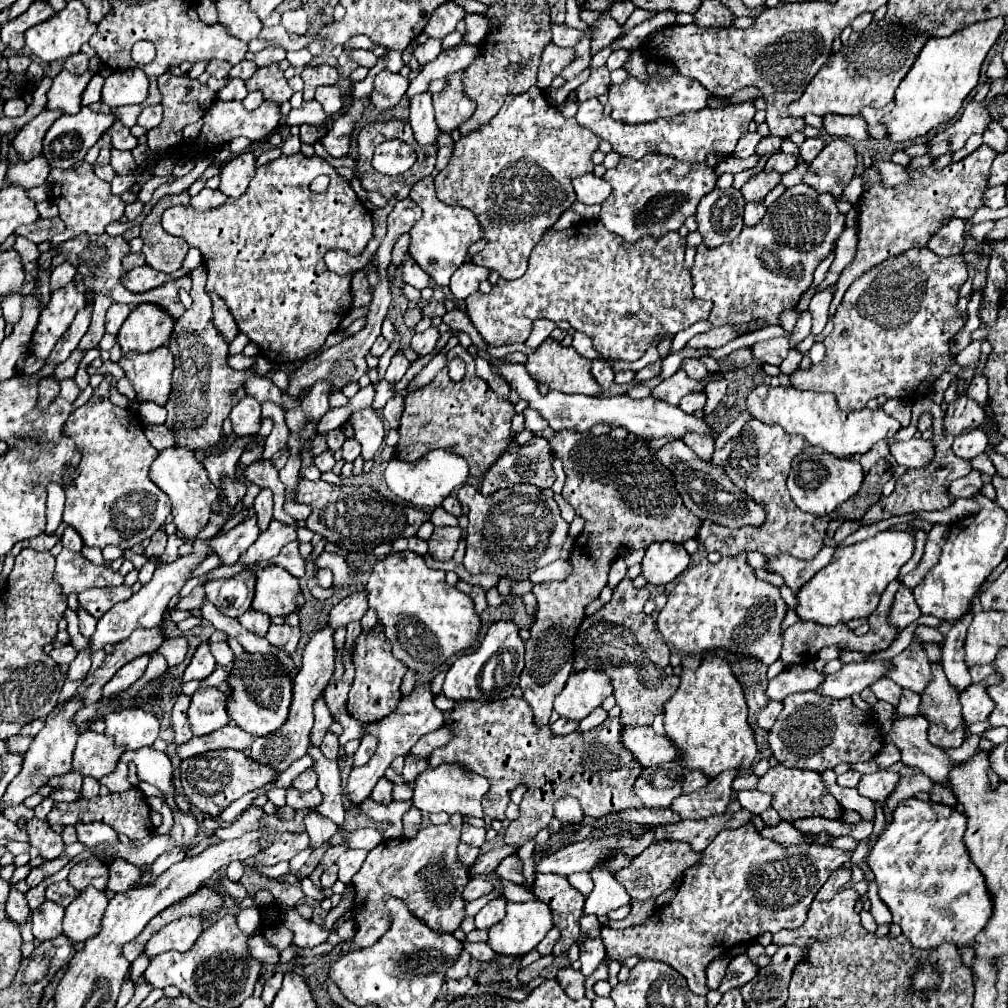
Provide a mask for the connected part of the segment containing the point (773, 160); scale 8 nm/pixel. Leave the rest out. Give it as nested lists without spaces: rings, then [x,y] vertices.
[[[777,152],[773,154],[767,164],[765,164],[765,172],[779,172],[779,174],[787,174],[789,170],[793,170],[797,166],[797,158],[795,156],[789,156],[789,154],[783,154],[783,152]]]

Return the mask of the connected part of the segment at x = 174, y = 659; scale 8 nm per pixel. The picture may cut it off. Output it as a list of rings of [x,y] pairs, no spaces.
[[[183,636],[169,638],[169,640],[165,640],[165,642],[161,644],[159,650],[155,650],[155,652],[149,654],[149,656],[155,656],[155,654],[161,654],[161,656],[167,660],[169,666],[175,666],[175,664],[179,664],[179,662],[185,658],[185,654],[187,654],[187,640],[185,640]]]

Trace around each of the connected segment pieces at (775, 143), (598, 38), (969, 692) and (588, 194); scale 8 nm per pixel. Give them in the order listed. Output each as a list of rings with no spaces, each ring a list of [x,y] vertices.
[[[767,136],[767,138],[763,138],[763,140],[759,142],[757,154],[761,154],[761,156],[763,156],[763,154],[771,154],[771,152],[779,150],[781,144],[783,144],[783,138],[779,138],[779,136]]]
[[[605,12],[603,18],[601,18],[599,22],[595,22],[595,26],[597,26],[597,32],[595,32],[593,40],[591,40],[591,50],[593,50],[593,54],[595,54],[597,50],[609,46],[609,44],[621,34],[621,26],[609,16],[609,12]]]
[[[991,674],[987,680],[981,680],[979,684],[971,684],[967,690],[963,690],[959,694],[959,702],[963,706],[963,718],[967,714],[973,714],[973,720],[967,722],[967,724],[973,724],[973,722],[983,722],[987,720],[987,716],[993,712],[995,708],[995,702],[989,698],[987,694],[987,688],[989,688],[989,680],[995,680],[995,684],[999,682],[999,676],[997,674]]]
[[[583,174],[575,178],[573,188],[577,200],[583,204],[601,204],[611,192],[611,186],[603,178],[597,178],[595,174]]]

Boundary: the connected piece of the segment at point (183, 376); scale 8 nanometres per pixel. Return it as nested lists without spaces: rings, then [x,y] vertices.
[[[203,262],[191,272],[191,278],[193,288],[189,294],[193,298],[193,306],[185,310],[181,318],[175,320],[175,328],[169,340],[169,350],[175,356],[175,370],[171,394],[165,404],[167,408],[165,426],[175,436],[175,448],[205,452],[221,440],[223,418],[227,418],[229,412],[247,396],[243,386],[245,380],[259,374],[253,368],[233,370],[227,364],[227,342],[213,324],[211,298],[203,294],[207,280],[207,270]]]

